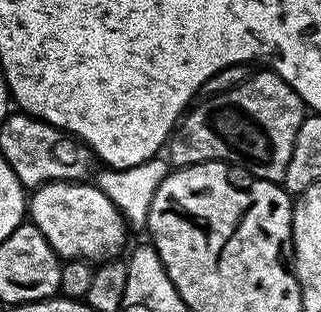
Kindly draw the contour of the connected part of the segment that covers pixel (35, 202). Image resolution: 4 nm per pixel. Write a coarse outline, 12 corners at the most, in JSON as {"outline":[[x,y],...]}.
{"outline":[[92,182],[44,183],[27,215],[62,260],[122,254],[125,218]]}

